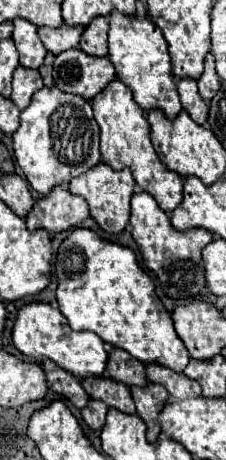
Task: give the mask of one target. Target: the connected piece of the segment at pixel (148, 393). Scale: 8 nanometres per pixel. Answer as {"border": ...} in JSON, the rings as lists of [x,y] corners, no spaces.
{"border":[[[148,384],[144,388],[138,388],[138,386],[132,386],[132,398],[134,398],[134,404],[136,404],[136,410],[138,410],[138,416],[146,422],[146,436],[152,442],[156,442],[160,438],[160,426],[158,426],[158,414],[162,410],[162,406],[168,404],[168,390],[160,384]]]}

